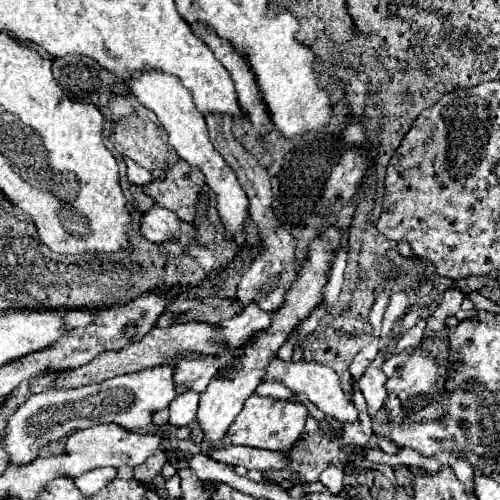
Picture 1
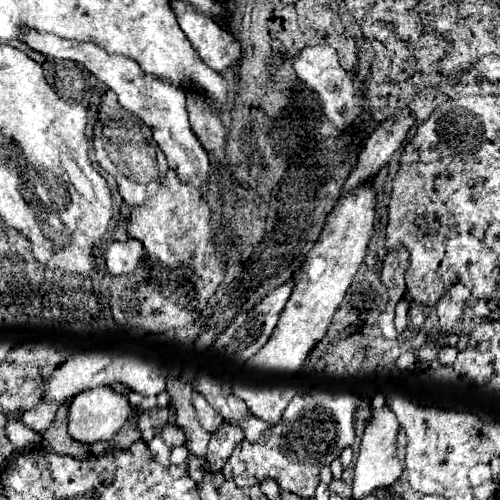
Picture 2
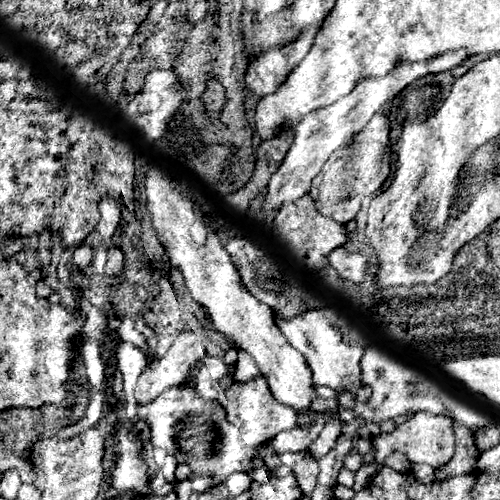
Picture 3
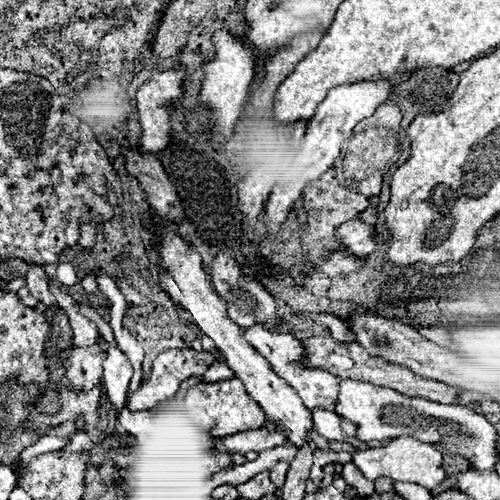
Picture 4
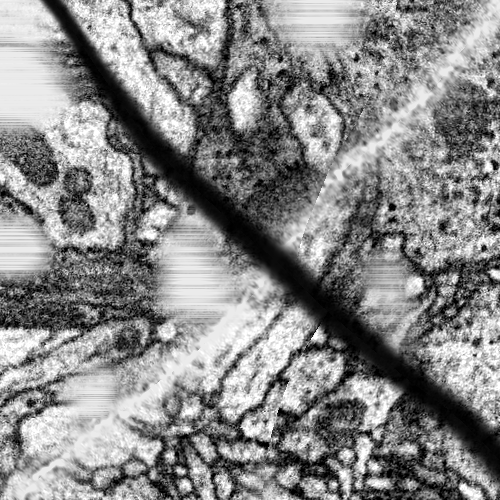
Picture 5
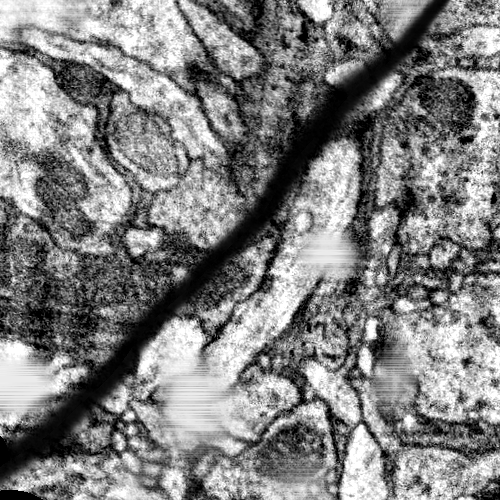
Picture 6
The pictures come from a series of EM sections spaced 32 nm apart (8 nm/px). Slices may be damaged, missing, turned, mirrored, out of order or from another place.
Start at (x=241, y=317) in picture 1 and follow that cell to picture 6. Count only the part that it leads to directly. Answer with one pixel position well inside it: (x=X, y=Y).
(x=173, y=354)

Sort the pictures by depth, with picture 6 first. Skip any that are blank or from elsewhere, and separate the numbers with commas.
6, 2, 3, 5, 4, 1

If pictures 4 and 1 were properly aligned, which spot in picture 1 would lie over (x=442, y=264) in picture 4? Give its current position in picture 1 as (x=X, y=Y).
(x=66, y=250)

